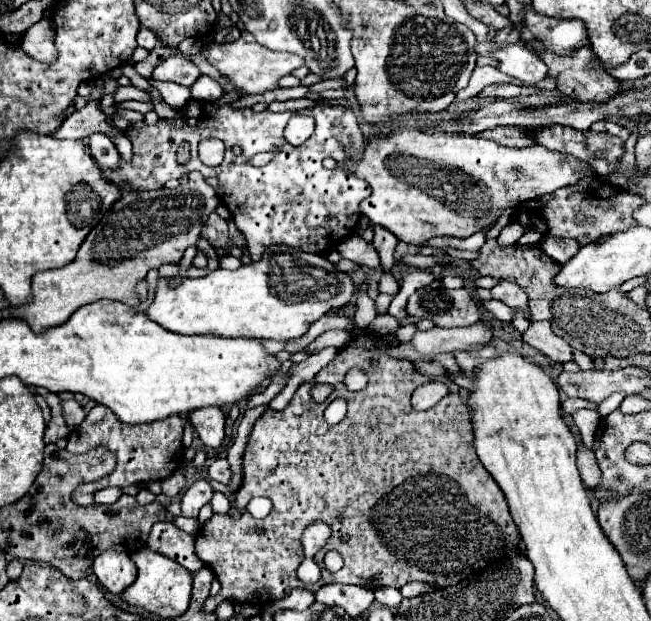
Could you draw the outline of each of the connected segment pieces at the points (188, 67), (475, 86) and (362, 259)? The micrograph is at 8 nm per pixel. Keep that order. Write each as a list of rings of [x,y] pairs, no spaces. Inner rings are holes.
[[[181,53],[167,57],[153,71],[155,81],[173,81],[173,83],[187,85],[187,87],[191,87],[199,75],[201,75],[201,71],[189,59],[185,59]]]
[[[477,67],[473,73],[471,73],[471,79],[469,79],[469,85],[465,89],[461,89],[457,93],[457,99],[465,101],[469,97],[475,97],[483,87],[487,85],[493,85],[493,83],[513,83],[513,85],[527,85],[527,83],[521,83],[505,73],[501,73],[497,67]]]
[[[353,233],[351,237],[347,237],[339,249],[343,259],[349,259],[353,263],[359,263],[359,265],[365,265],[365,267],[379,267],[381,261],[379,261],[379,253],[377,249],[373,247],[373,243],[367,243],[363,241],[357,233]]]

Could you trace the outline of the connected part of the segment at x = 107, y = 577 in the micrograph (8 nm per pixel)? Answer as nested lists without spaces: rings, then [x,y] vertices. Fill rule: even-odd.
[[[103,551],[93,563],[93,573],[111,593],[123,593],[137,579],[137,567],[125,551]]]

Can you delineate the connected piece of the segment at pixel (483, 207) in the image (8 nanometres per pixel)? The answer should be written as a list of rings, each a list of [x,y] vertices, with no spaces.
[[[403,129],[391,137],[373,139],[365,147],[365,155],[355,163],[355,175],[363,177],[373,193],[369,199],[361,201],[361,213],[375,225],[391,231],[399,241],[409,245],[425,245],[433,237],[459,237],[465,239],[477,231],[489,231],[507,207],[517,207],[523,199],[535,199],[545,193],[553,193],[561,187],[573,185],[585,175],[589,175],[589,163],[565,155],[559,151],[549,151],[545,147],[533,145],[525,149],[501,147],[495,141],[477,139],[473,135],[459,133],[421,133],[415,129]]]

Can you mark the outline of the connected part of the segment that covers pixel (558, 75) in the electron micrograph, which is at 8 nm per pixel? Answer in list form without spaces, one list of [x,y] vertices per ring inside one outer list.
[[[531,41],[531,43],[537,51],[537,55],[541,57],[541,61],[545,61],[545,65],[549,67],[549,77],[555,77],[559,81],[557,89],[563,95],[579,99],[579,101],[607,101],[607,97],[615,97],[615,89],[619,89],[619,81],[601,69],[587,69],[587,65],[595,59],[589,47],[579,49],[575,55],[563,57],[563,55],[555,55],[551,51],[545,51],[539,41]]]

